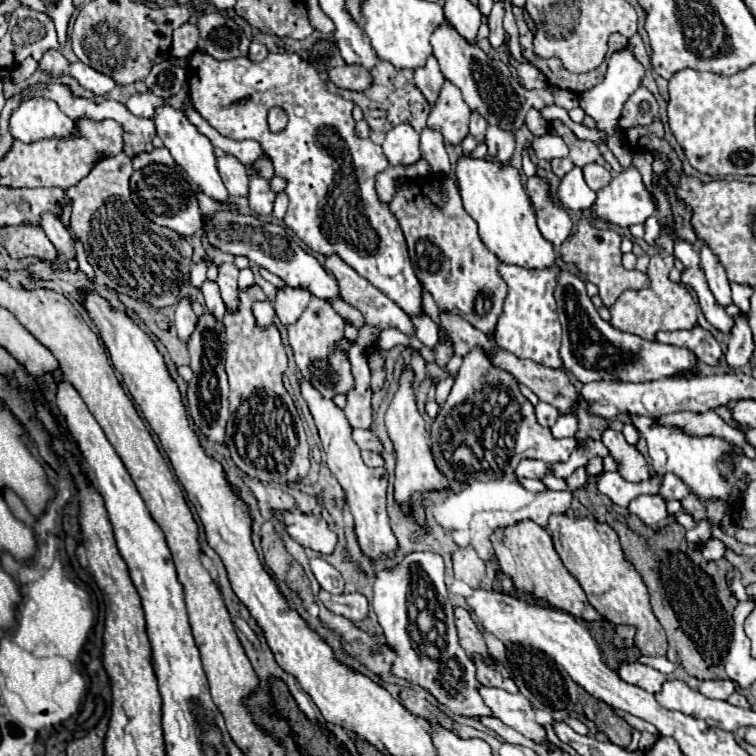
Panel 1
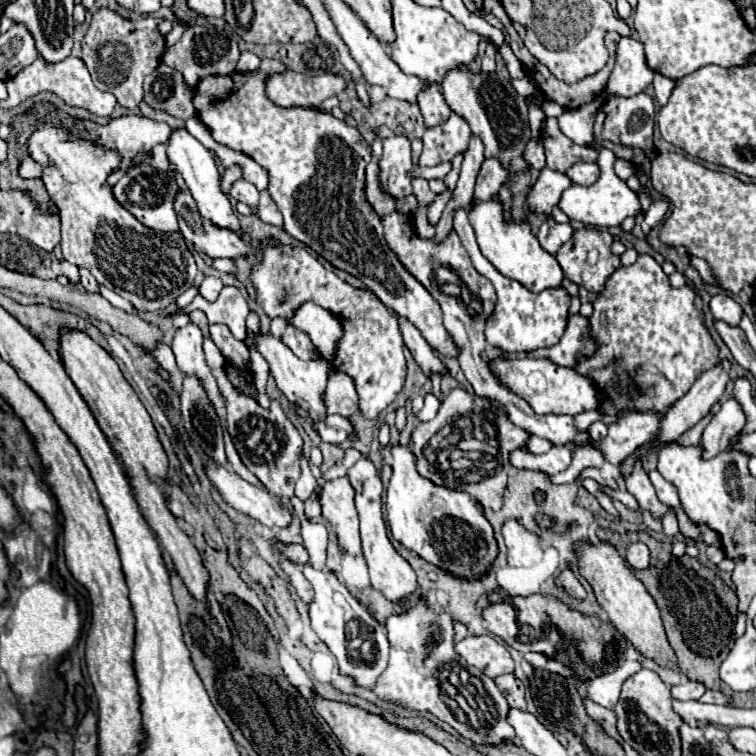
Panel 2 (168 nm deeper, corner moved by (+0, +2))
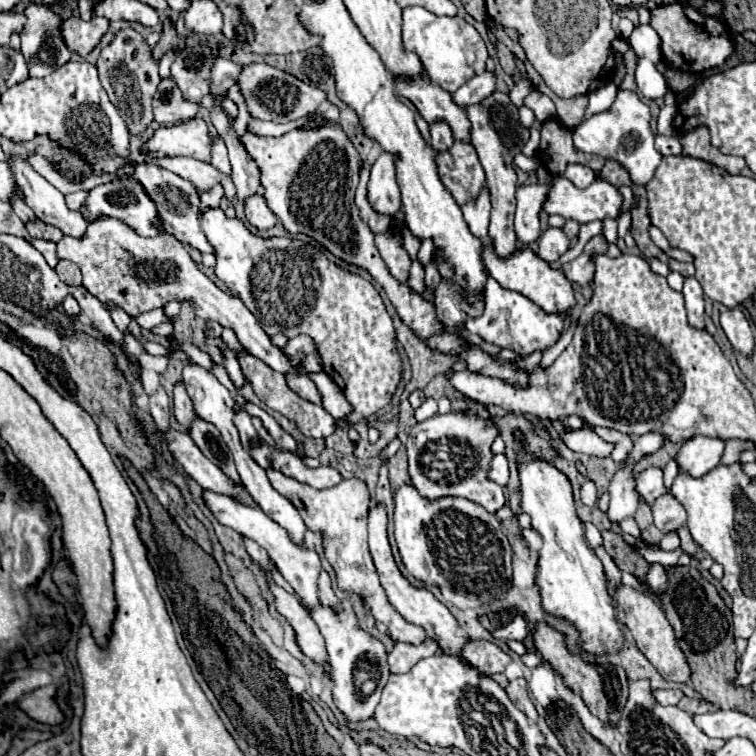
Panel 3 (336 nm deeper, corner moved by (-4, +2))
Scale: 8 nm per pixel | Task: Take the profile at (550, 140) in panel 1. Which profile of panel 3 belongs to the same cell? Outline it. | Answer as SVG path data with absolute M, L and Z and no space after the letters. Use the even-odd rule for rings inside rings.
M518 153L518 155L514 157L514 165L518 165L522 171L536 171L538 161L536 161L536 157L526 157L526 155Z

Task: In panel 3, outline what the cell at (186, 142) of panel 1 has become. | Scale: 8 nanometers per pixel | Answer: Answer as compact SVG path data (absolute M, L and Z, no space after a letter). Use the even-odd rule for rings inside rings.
M222 209L204 211L200 227L208 243L214 247L216 277L224 281L230 291L238 293L238 297L258 319L258 325L266 331L266 335L284 333L288 339L292 339L300 333L306 333L314 339L324 371L342 389L346 401L352 407L352 411L346 415L346 421L350 425L366 421L370 415L390 403L400 383L402 365L400 355L396 351L396 333L392 319L370 281L328 261L324 251L312 249L312 245L306 241L294 237L262 239L258 235L252 235L242 221L238 221L236 217L228 219Z

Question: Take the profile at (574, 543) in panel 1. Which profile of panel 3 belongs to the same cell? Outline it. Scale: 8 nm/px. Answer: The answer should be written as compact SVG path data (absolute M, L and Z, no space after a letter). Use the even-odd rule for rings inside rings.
M620 585L616 589L616 609L618 609L618 619L630 629L638 649L646 655L646 659L656 667L656 671L666 679L666 681L678 681L678 683L686 683L692 675L690 665L686 661L686 655L682 653L682 649L676 643L674 637L674 629L668 623L664 611L658 607L658 603L650 597L644 595L642 591L634 589L634 587L626 587Z

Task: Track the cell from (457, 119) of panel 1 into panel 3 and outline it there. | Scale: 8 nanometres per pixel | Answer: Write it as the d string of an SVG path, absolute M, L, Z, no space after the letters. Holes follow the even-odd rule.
M456 141L450 151L436 155L436 163L442 183L458 205L478 197L484 185L484 171L472 145Z

